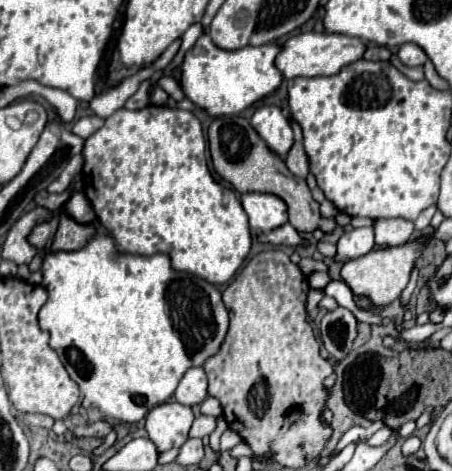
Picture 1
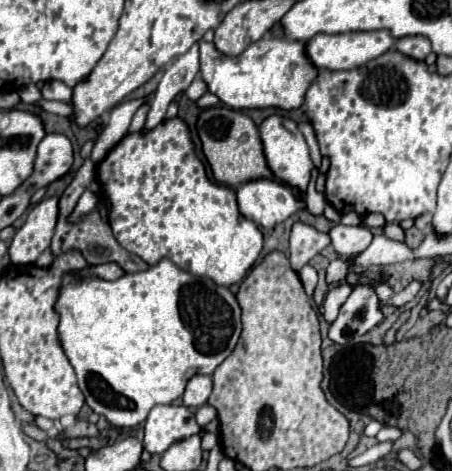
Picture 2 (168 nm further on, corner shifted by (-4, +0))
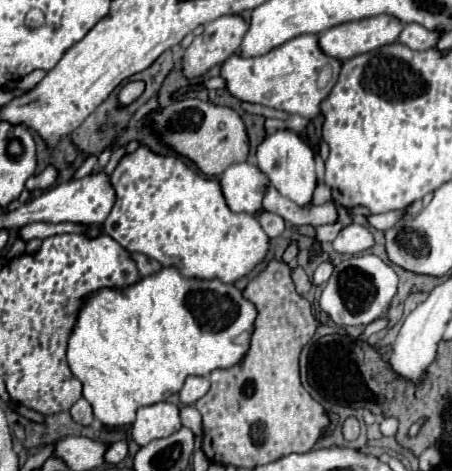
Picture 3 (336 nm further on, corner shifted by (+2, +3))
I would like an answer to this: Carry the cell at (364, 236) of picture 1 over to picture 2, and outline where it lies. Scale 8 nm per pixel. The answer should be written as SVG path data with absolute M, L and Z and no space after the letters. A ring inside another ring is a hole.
M337 224L331 230L331 242L337 254L341 256L351 256L351 254L359 254L363 252L373 240L373 234L367 226L359 224L359 226L343 226Z

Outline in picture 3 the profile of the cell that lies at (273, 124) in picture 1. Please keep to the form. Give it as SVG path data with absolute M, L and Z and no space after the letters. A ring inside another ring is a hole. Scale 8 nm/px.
M277 131L263 139L257 149L257 167L267 175L269 183L287 199L295 201L299 207L311 207L313 191L317 187L317 173L313 161L313 149L305 139L293 131Z

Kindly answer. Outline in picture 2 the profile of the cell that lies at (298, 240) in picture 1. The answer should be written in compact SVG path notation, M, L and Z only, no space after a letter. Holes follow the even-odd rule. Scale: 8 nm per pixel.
M295 222L291 228L291 266L293 270L301 270L315 254L319 254L327 244L331 242L329 234L317 232L315 228L303 224L303 222Z

